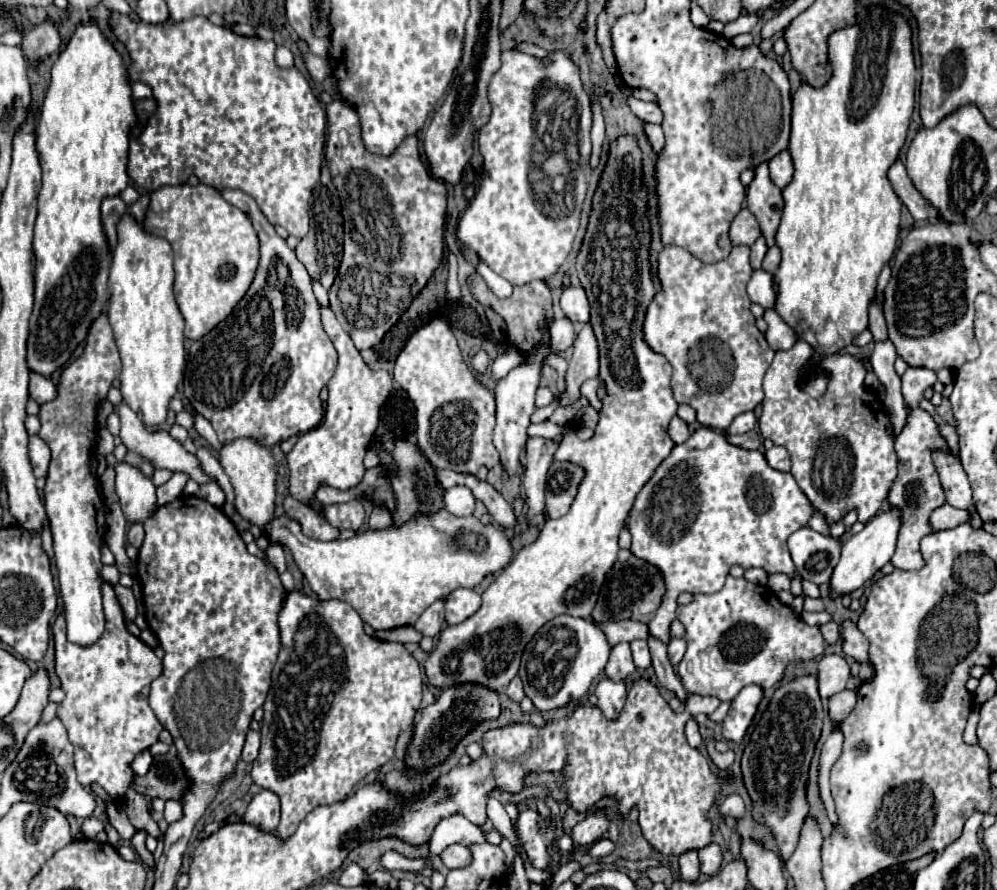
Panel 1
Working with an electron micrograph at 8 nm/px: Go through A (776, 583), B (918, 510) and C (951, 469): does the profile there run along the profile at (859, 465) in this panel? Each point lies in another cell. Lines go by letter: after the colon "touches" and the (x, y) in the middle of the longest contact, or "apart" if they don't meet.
A: apart
B: touches (897, 466)
C: apart

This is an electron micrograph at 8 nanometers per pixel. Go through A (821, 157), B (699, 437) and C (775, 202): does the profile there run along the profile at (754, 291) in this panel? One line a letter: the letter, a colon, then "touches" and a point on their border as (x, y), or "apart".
A: touches (775, 290)
B: apart
C: touches (767, 270)

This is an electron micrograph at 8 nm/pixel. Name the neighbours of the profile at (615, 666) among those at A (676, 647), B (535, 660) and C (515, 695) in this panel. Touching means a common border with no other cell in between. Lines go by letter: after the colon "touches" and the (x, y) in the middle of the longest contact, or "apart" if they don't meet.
A: apart
B: touches (608, 658)
C: apart

